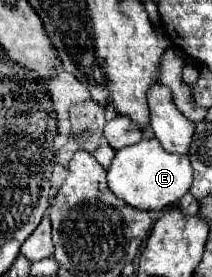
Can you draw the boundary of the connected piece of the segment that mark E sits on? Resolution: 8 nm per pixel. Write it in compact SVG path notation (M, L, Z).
M157 138L141 140L133 146L117 150L111 166L107 168L107 182L111 192L139 210L163 210L179 202L181 196L191 188L191 180L193 170L189 158L163 150Z

